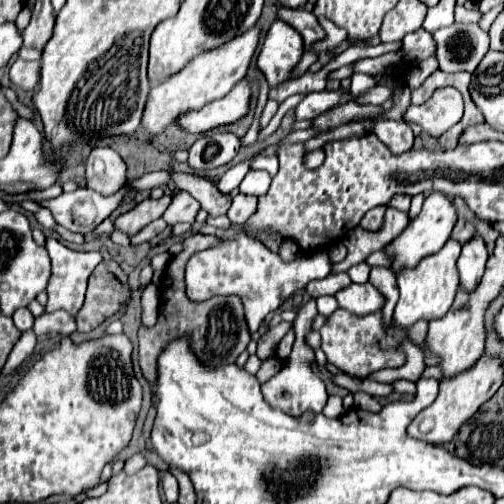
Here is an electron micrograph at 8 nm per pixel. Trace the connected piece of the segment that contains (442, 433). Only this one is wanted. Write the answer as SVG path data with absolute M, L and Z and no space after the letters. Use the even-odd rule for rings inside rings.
M483 354L471 368L467 368L465 372L461 374L455 374L451 378L445 378L441 382L441 388L439 388L439 396L437 400L425 408L415 420L413 424L409 426L409 434L417 440L427 440L431 444L443 444L443 442L449 442L457 432L459 428L479 410L481 404L485 404L497 390L499 386L503 384L503 364L499 358L493 358L493 356L487 356ZM423 418L433 418L435 420L435 428L427 434L419 432L419 424L423 422Z

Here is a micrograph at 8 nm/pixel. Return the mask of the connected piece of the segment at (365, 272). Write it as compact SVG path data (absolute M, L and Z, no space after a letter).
M361 262L361 264L355 264L355 266L351 266L349 268L349 278L353 280L353 282L357 282L357 284L365 284L367 282L367 278L369 278L369 266L365 264L365 262Z

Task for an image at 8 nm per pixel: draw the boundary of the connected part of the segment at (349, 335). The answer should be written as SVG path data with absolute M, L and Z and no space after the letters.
M335 310L331 318L323 324L319 330L321 334L321 350L327 356L327 362L337 366L341 372L353 376L353 378L367 378L369 374L383 370L383 368L399 368L405 364L405 352L401 350L403 340L411 340L417 344L425 354L425 366L437 366L441 358L433 352L429 352L425 344L427 336L427 320L419 320L419 324L413 324L411 328L399 328L395 322L383 324L383 314L371 312L371 316L355 316L347 310Z

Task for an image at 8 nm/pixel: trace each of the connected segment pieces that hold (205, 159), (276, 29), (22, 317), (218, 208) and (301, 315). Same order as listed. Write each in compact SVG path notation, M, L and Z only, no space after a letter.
M211 130L203 134L191 148L187 164L193 170L213 170L231 162L239 152L239 138L231 132Z
M275 20L257 58L257 66L265 74L269 88L275 88L293 78L291 72L299 64L303 52L305 44L301 34L283 20Z
M19 308L19 310L15 310L15 314L13 314L13 324L15 324L15 328L17 330L29 330L31 326L33 326L33 316L31 316L31 312L29 312L29 308Z
M169 168L169 174L171 174L175 186L179 190L185 190L191 196L195 196L195 200L199 200L201 208L207 210L209 216L227 214L227 210L231 206L231 196L219 194L219 190L215 188L213 182L209 182L205 178L199 178L199 176L193 176L193 174L173 170L173 168Z
M311 298L303 308L297 310L297 318L293 322L295 326L295 344L293 344L293 352L289 356L289 362L283 364L283 370L279 374L275 374L269 382L265 382L261 386L263 396L267 400L267 404L271 404L273 408L283 410L285 414L291 414L295 418L303 416L307 410L311 414L319 414L325 408L327 402L327 392L325 392L325 384L311 372L311 362L315 360L313 350L305 344L305 334L311 332L311 322L317 316L317 308L315 308L315 300Z

